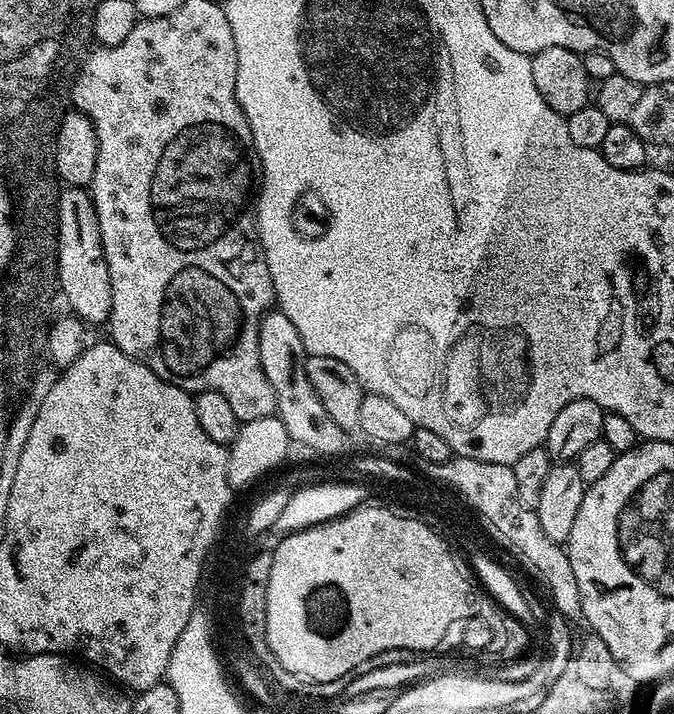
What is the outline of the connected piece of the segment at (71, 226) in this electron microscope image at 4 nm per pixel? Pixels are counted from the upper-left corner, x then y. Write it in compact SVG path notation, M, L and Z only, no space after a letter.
M65 187L56 202L56 278L59 291L69 304L71 315L84 324L107 325L112 309L110 274L104 261L104 247L98 226L98 214L91 191L83 187Z

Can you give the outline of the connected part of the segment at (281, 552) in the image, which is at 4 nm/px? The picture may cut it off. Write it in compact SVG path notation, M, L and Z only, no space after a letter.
M356 507L344 516L339 516L328 523L316 527L302 529L285 535L277 548L271 549L272 565L270 566L270 582L266 592L266 632L272 635L273 649L285 660L284 666L291 674L314 683L330 683L340 677L341 673L354 670L356 666L367 664L373 658L380 658L383 652L396 652L405 648L410 654L428 654L435 646L436 640L444 640L450 630L451 620L464 614L469 604L466 594L470 591L464 580L458 578L456 567L448 561L453 552L449 541L440 535L434 527L423 519L415 520L412 516L399 516L388 508Z

